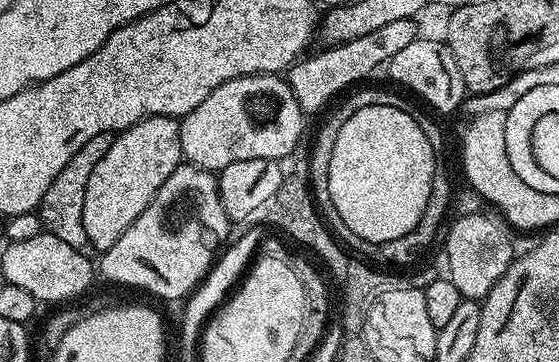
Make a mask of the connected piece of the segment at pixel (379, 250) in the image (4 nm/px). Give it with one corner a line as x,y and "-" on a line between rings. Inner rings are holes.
347,95
345,99
343,99
343,104
340,105
339,108
336,109
335,112
332,113
331,116
323,122
322,129
320,129
319,132
315,134
314,149
312,149
310,152
310,176
308,175
308,187
314,197
314,203
319,213
321,213
321,215
324,217
325,223
328,225
331,233
333,233
333,235
337,237
337,239
341,241
343,245
349,246
351,249
362,247
363,254
361,253
361,255
363,257
370,258
368,256
375,256
375,258
379,260
377,263
382,266
388,266
384,264
390,263
410,264
413,262
413,260
418,260
421,258
422,251
424,251
425,248
433,242
434,235
436,235
438,232
438,227
440,227
439,232
443,227
442,219
444,219
446,216
446,210
448,214
448,209
451,207
452,180
438,180
438,184
432,184
430,197
424,206
424,214
420,218
418,225
413,230
411,230
408,236
401,236
392,242
384,242
383,244
367,244
364,243
364,241
362,241
362,239
360,239
356,234
352,234
352,230
348,230
348,226
344,226
344,220
338,220
338,216
334,216
334,211
336,208
330,208
330,200
326,200
326,187
328,186
328,165
326,164
326,160
330,160
330,144
336,144
336,141
334,140
334,132
338,132
338,124
342,124
342,120
346,120
346,116
350,116
350,112
354,112
354,104
358,104
358,100
353,100
350,95

